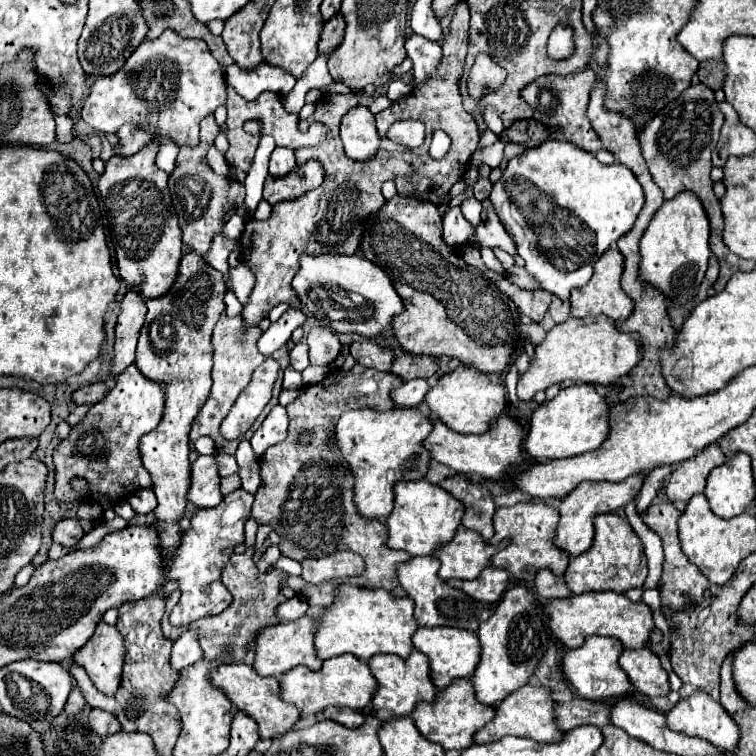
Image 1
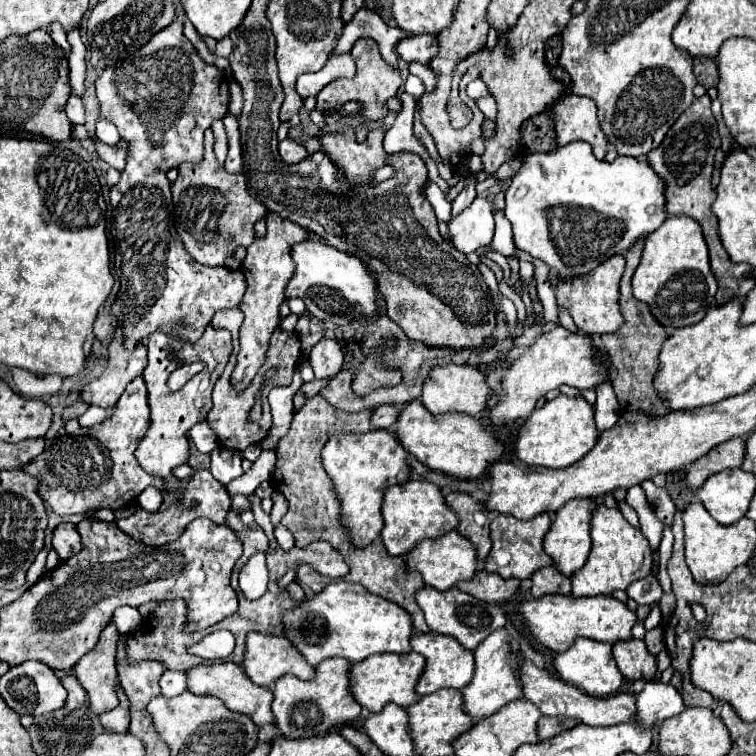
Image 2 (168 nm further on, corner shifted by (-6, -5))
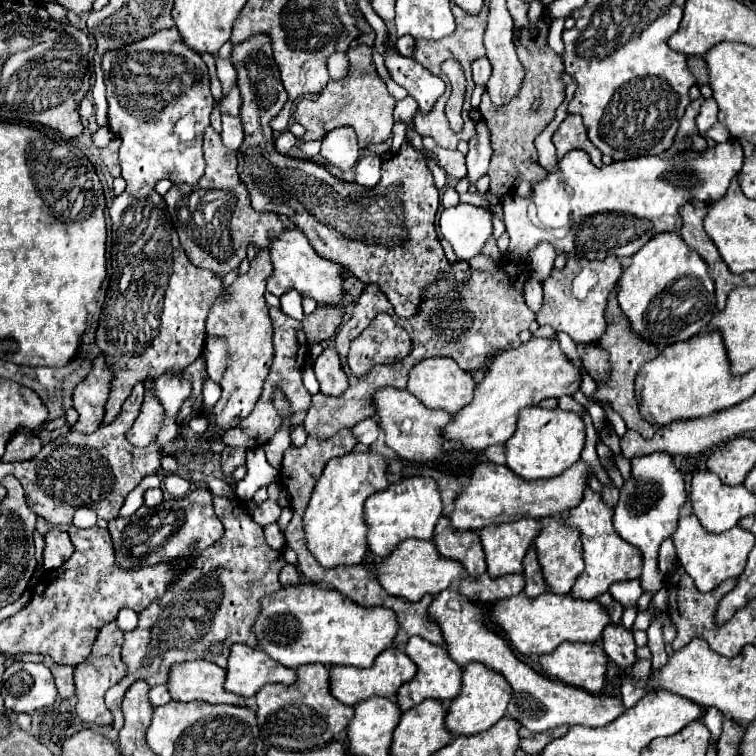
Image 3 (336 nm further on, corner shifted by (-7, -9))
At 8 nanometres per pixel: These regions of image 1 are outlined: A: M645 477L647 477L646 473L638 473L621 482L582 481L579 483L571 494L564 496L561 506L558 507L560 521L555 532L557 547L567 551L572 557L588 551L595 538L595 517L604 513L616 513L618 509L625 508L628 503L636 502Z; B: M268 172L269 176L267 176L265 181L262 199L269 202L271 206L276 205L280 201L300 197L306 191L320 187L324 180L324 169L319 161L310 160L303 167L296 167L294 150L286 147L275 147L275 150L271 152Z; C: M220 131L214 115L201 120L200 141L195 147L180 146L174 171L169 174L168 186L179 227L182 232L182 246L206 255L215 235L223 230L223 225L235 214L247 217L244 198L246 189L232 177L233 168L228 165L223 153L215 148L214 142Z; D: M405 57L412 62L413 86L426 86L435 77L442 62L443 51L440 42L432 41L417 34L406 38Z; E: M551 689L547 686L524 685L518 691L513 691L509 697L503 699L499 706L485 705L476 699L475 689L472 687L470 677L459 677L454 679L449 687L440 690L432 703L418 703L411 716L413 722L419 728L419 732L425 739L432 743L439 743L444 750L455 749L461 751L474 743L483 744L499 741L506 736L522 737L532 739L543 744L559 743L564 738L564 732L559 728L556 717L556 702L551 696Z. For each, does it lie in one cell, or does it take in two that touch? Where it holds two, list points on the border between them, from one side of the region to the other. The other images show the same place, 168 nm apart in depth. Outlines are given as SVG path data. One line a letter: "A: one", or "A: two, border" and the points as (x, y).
A: one
B: two, border (296, 168), (289, 174), (281, 177), (269, 176)
C: two, border (213, 146), (206, 153), (206, 161), (210, 168), (215, 173), (231, 177)
D: one
E: two, border (496, 706), (493, 718), (475, 735), (474, 742)

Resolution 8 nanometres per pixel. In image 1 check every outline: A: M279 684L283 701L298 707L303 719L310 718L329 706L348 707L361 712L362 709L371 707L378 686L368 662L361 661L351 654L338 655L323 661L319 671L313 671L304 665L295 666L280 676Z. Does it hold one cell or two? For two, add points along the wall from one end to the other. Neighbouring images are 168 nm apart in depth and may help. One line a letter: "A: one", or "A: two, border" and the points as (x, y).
A: one

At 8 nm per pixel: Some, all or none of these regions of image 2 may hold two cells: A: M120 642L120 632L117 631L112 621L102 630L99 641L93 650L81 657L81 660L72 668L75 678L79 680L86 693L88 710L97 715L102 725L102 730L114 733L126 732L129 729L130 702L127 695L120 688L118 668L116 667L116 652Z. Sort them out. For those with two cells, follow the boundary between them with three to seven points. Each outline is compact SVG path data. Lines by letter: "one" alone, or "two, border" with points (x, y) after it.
A: two, border (118, 684), (113, 687), (117, 704), (98, 717)

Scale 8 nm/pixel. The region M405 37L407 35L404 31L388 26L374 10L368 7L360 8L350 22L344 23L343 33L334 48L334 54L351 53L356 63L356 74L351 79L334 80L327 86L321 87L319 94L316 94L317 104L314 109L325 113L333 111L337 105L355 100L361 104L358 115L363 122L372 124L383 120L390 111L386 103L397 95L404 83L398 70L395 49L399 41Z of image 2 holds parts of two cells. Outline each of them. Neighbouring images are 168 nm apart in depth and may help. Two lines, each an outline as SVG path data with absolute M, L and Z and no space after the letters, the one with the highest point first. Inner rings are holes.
M368 7L360 8L350 22L344 23L334 54L350 53L360 38L370 38L379 45L380 54L390 68L398 69L395 56L396 45L406 33L399 28L388 26L381 16Z
M360 38L353 45L350 50L351 57L356 63L356 74L351 79L338 79L334 80L325 87L319 89L319 94L316 94L317 104L315 104L315 110L318 112L333 111L337 105L345 104L346 102L359 102L361 104L361 110L358 115L361 116L363 122L373 122L383 120L389 111L386 103L394 98L398 90L402 88L404 81L401 79L402 75L398 69L390 68L389 64L385 63L381 54L379 45L375 43L375 40L370 38Z

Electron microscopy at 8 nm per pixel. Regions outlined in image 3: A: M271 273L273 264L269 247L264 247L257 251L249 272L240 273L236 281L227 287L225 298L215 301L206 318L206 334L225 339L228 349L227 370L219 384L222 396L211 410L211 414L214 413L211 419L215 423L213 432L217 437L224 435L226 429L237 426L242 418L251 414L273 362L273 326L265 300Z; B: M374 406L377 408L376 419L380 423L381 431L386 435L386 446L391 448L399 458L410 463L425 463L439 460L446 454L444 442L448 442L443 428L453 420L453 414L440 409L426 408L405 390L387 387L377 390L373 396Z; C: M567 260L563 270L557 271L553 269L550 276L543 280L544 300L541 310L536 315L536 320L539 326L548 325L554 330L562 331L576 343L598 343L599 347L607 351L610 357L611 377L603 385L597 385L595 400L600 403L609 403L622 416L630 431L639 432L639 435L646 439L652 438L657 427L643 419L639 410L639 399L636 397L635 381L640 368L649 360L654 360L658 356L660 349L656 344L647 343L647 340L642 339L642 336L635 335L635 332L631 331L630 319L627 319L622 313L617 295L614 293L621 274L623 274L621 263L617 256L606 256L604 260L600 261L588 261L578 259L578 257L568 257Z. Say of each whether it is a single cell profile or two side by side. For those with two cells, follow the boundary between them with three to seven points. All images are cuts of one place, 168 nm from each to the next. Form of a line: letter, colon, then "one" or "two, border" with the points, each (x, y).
A: one
B: one
C: two, border (614, 293), (606, 300), (604, 311), (606, 329), (597, 339), (598, 342)

